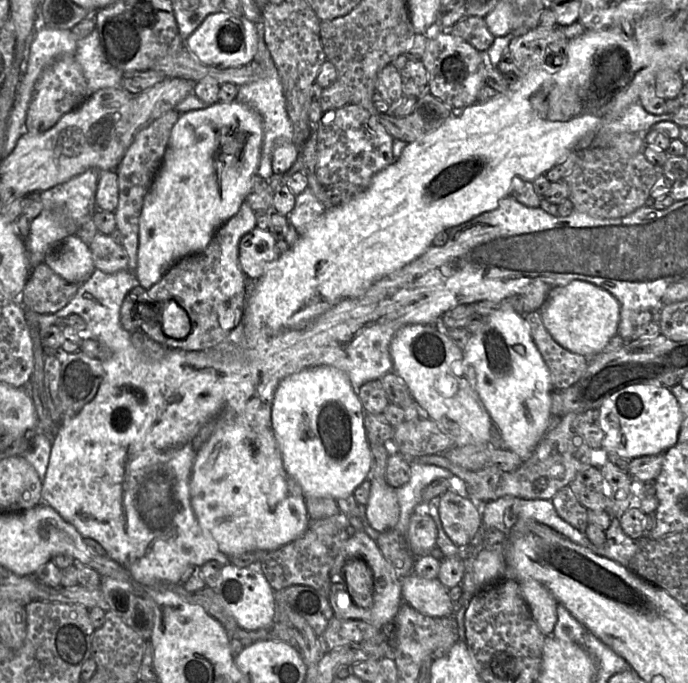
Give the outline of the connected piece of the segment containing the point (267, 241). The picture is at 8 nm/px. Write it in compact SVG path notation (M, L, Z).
M255 226L241 238L239 243L239 264L248 282L253 282L262 277L270 265L278 258L280 254L276 250L276 242L277 240L269 231L258 226Z

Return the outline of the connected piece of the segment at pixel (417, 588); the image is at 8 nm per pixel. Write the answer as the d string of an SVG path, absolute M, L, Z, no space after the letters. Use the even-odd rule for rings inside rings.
M410 573L401 580L401 593L404 602L431 617L452 616L455 610L448 589L438 578L425 579Z

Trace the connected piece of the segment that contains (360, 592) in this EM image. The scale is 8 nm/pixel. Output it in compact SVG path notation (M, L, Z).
M362 559L345 563L342 578L353 602L359 607L368 607L372 600L373 575L369 565Z

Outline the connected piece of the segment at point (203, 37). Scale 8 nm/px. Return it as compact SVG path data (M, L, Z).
M225 10L211 13L194 32L184 40L184 48L199 63L215 68L236 68L249 64L255 57L258 47L256 24L246 17L237 17Z

